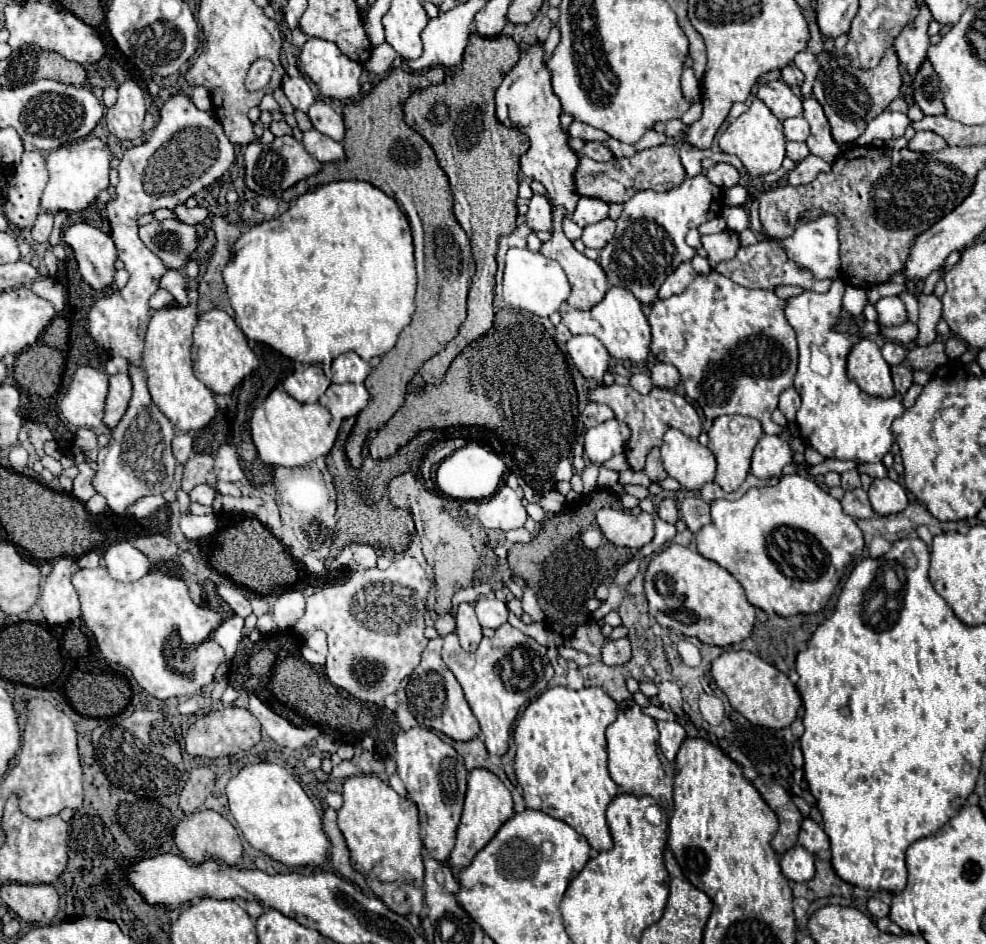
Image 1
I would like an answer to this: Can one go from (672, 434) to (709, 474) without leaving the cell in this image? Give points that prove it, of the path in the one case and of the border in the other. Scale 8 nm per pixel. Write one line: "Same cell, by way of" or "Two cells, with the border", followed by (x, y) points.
Same cell, by way of (687, 452)

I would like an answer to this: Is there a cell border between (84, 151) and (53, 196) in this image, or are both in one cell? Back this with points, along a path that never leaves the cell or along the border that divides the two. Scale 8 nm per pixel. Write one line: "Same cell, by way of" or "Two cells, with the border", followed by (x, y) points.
Same cell, by way of (76, 176)

